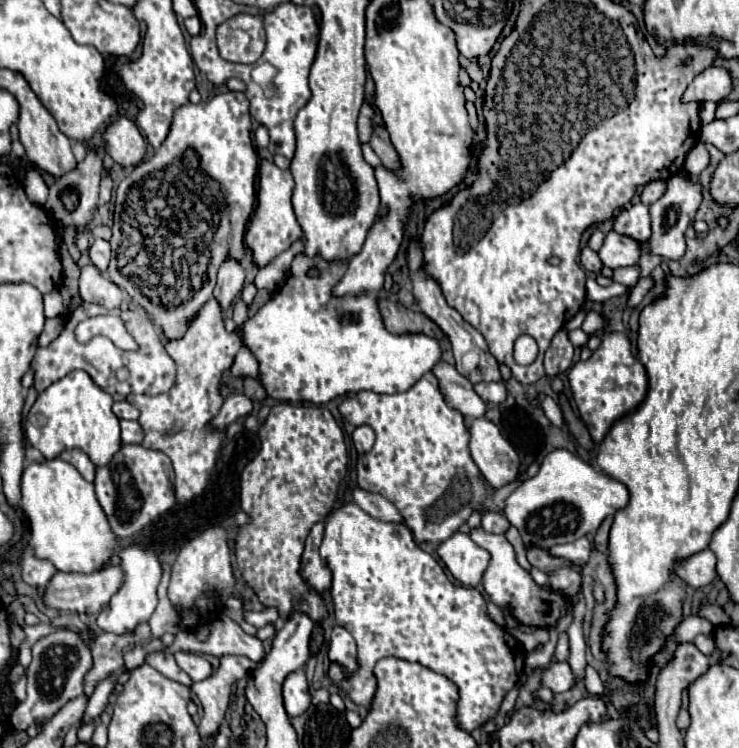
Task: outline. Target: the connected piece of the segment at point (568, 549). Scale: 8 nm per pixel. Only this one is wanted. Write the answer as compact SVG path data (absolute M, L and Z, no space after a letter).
M582 537L582 539L576 539L574 543L554 545L554 547L550 547L550 553L556 557L570 559L574 563L586 563L588 555L590 555L590 541L586 537Z

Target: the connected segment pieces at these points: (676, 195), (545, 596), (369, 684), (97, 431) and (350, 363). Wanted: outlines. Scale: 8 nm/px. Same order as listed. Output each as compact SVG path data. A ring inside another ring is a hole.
M674 175L668 179L668 189L666 193L650 205L650 217L652 217L652 237L650 237L650 245L652 245L652 253L662 255L666 259L680 259L686 251L686 243L684 243L684 231L686 227L692 223L698 207L702 203L702 185L696 177L692 175Z
M482 527L472 529L470 537L474 543L478 543L480 547L484 547L490 553L490 565L484 573L484 589L490 595L492 603L496 605L506 605L510 607L512 615L524 623L524 625L536 625L536 627L552 627L558 623L558 619L566 613L568 603L560 593L554 591L546 591L542 587L538 587L530 573L524 571L518 563L516 563L516 555L514 555L514 547L508 543L508 539L504 535L494 535L494 533L486 533Z
M346 503L330 513L330 517L326 519L320 553L332 571L332 603L336 623L356 639L360 663L358 671L350 679L346 679L342 668L336 663L330 663L328 675L356 705L370 707L376 691L376 679L372 675L372 669L378 659L394 655L408 661L418 661L432 671L446 675L458 685L458 721L462 723L462 729L474 731L476 727L482 727L486 721L496 717L506 693L516 685L520 671L524 669L526 651L516 639L512 647L508 637L514 635L510 635L504 627L496 625L496 621L486 611L482 595L474 587L454 585L446 577L438 561L416 545L412 531L404 523L384 523L372 519L356 503Z
M74 371L42 391L26 419L26 437L44 459L56 459L66 449L84 451L96 467L104 467L120 451L120 421L112 413L112 397L94 387L84 371Z
M296 255L290 267L290 275L284 281L282 289L262 305L256 315L252 315L242 327L244 345L252 351L258 361L258 377L256 381L268 391L268 395L276 401L288 403L328 403L336 397L358 393L358 391L374 391L374 393L402 393L408 391L432 365L440 359L440 343L426 335L392 335L384 327L380 317L378 299L370 293L362 295L344 295L334 297L332 289L346 273L346 261L326 261L320 255ZM316 269L318 275L310 277L308 271Z

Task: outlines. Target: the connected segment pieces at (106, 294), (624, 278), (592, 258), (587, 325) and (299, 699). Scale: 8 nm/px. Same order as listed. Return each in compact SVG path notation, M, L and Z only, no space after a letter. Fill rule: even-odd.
M94 265L82 267L80 273L80 293L82 299L88 303L102 305L106 309L114 309L122 303L122 291L114 291L118 285L104 277Z
M624 267L624 269L614 269L614 281L626 285L626 287L634 287L638 283L638 269L636 267Z
M584 247L584 249L582 249L580 263L582 263L582 267L584 267L586 271L592 271L592 273L600 273L602 267L604 267L604 263L602 263L600 257L598 257L598 253L592 251L590 247Z
M590 311L590 313L586 315L584 323L582 323L582 331L588 333L588 335L600 333L600 331L606 329L606 327L608 327L608 319L606 319L604 315L600 315L600 313L594 313L594 311Z
M304 669L290 673L284 681L284 707L290 717L296 717L306 711L310 705L310 689Z

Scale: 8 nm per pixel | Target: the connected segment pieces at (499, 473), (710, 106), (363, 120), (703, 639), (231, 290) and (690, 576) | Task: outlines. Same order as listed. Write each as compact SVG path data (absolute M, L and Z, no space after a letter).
M484 417L470 423L470 455L482 477L500 489L518 477L518 453L502 437L500 429Z
M706 101L702 104L702 109L699 114L701 125L706 125L710 121L714 121L717 106L718 104L712 101Z
M362 105L362 111L360 111L360 125L358 125L358 135L360 135L360 141L362 143L368 143L370 141L370 135L372 135L372 107L370 105Z
M698 635L696 639L694 639L694 645L704 653L704 655L712 655L714 653L714 639L710 637L710 635Z
M228 257L218 271L218 283L214 289L214 297L222 303L224 309L232 305L232 301L240 295L244 285L244 267L238 259Z
M704 549L690 557L678 559L674 563L674 573L692 589L704 587L716 577L716 555L710 549Z

